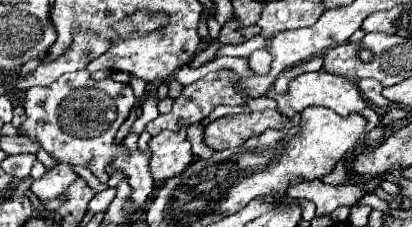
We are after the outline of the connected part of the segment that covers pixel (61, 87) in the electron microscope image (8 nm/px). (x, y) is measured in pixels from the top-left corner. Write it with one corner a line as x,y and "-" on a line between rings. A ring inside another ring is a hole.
87,71
65,73
49,87
31,87
25,91
23,107
27,111
27,121
21,123
19,131
25,137
37,141
57,161
55,167
51,167
31,185
31,191
49,211
55,211
63,205
67,187
79,179
75,173
77,165
91,169
97,181
103,183
109,181
107,167
113,165
129,179
129,185
133,187
131,199
135,201
135,209
139,209
149,199
155,187
149,173
149,149
127,149
123,143
115,143
115,135
128,118
135,101
129,85
115,82
111,78
93,81

